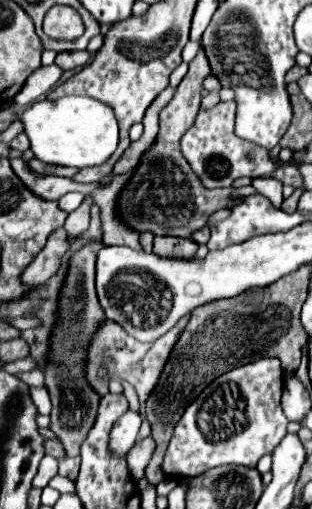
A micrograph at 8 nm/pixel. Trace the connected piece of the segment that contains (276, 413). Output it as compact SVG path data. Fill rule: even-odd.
M260 359L256 363L248 363L244 367L236 367L218 379L214 379L184 411L182 419L176 423L166 457L164 457L164 471L168 475L188 475L196 477L206 473L212 467L220 465L244 465L256 467L260 457L272 455L280 441L286 437L288 419L282 413L280 397L284 389L284 371L278 359Z

